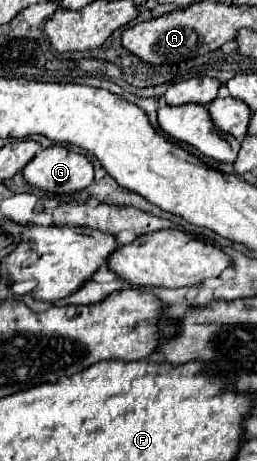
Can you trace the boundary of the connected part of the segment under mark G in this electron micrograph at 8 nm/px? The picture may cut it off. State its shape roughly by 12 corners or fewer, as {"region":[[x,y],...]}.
{"region":[[51,145],[25,165],[23,177],[49,193],[93,183],[93,163]]}

